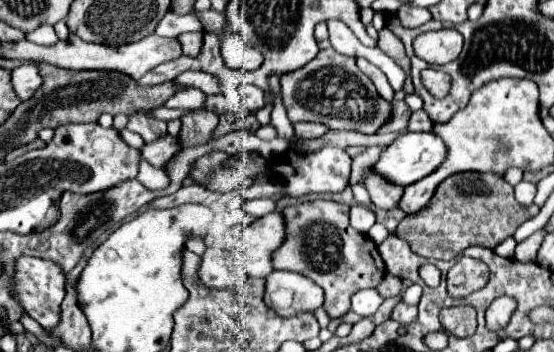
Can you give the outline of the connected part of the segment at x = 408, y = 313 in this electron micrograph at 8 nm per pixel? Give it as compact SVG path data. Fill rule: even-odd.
M400 302L396 305L390 317L392 317L394 321L398 321L398 323L408 325L408 323L414 323L414 321L418 319L418 309L416 306L410 306Z

